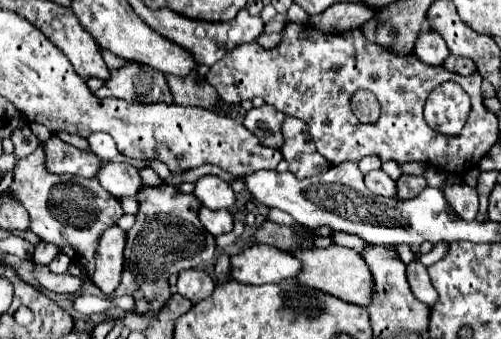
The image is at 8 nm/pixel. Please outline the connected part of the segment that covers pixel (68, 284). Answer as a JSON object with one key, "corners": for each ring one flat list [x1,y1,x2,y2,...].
{"corners":[[34,263,34,277,42,289,48,289,54,293,74,293,82,285,82,279,76,279,68,273,62,273,62,275,50,273,48,265,36,265,36,263]]}

